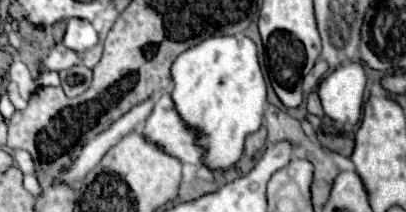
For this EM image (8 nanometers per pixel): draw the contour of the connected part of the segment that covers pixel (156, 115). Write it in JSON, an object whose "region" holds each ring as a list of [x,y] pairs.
{"region":[[[163,95],[157,101],[141,135],[181,163],[199,165],[203,159],[203,151],[195,145],[197,133],[183,125],[169,95]]]}

